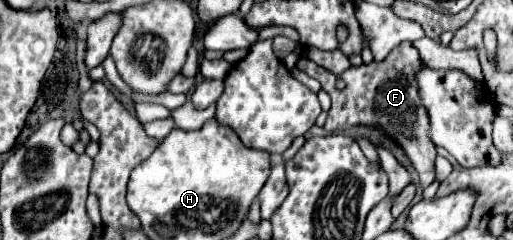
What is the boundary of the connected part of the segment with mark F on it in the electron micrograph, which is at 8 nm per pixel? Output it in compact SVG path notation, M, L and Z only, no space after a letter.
M406 41L394 47L384 61L374 61L368 65L364 63L360 67L350 67L348 71L344 71L342 79L346 81L346 87L342 91L336 89L336 75L316 65L308 57L300 57L296 67L306 75L318 79L322 83L322 89L332 99L332 107L324 123L324 129L328 133L346 131L354 125L382 127L410 157L412 167L420 175L420 185L428 187L436 179L436 147L432 145L432 141L428 141L428 113L424 113L424 107L420 105L420 95L416 93L416 65L422 65L418 51Z

